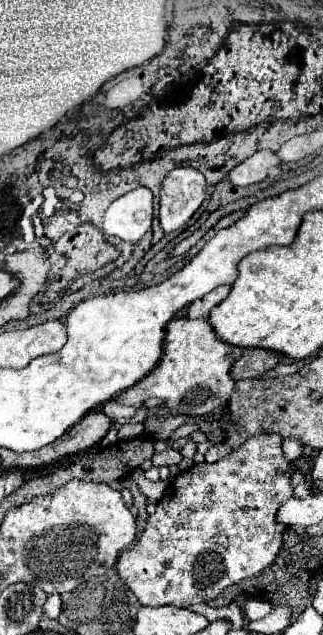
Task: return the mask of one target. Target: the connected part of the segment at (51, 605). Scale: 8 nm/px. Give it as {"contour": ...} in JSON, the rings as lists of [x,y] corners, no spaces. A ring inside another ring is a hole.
{"contour":[[[52,594],[52,596],[48,596],[48,600],[44,604],[44,614],[50,616],[50,618],[58,618],[60,616],[60,608],[62,608],[60,594]]]}

